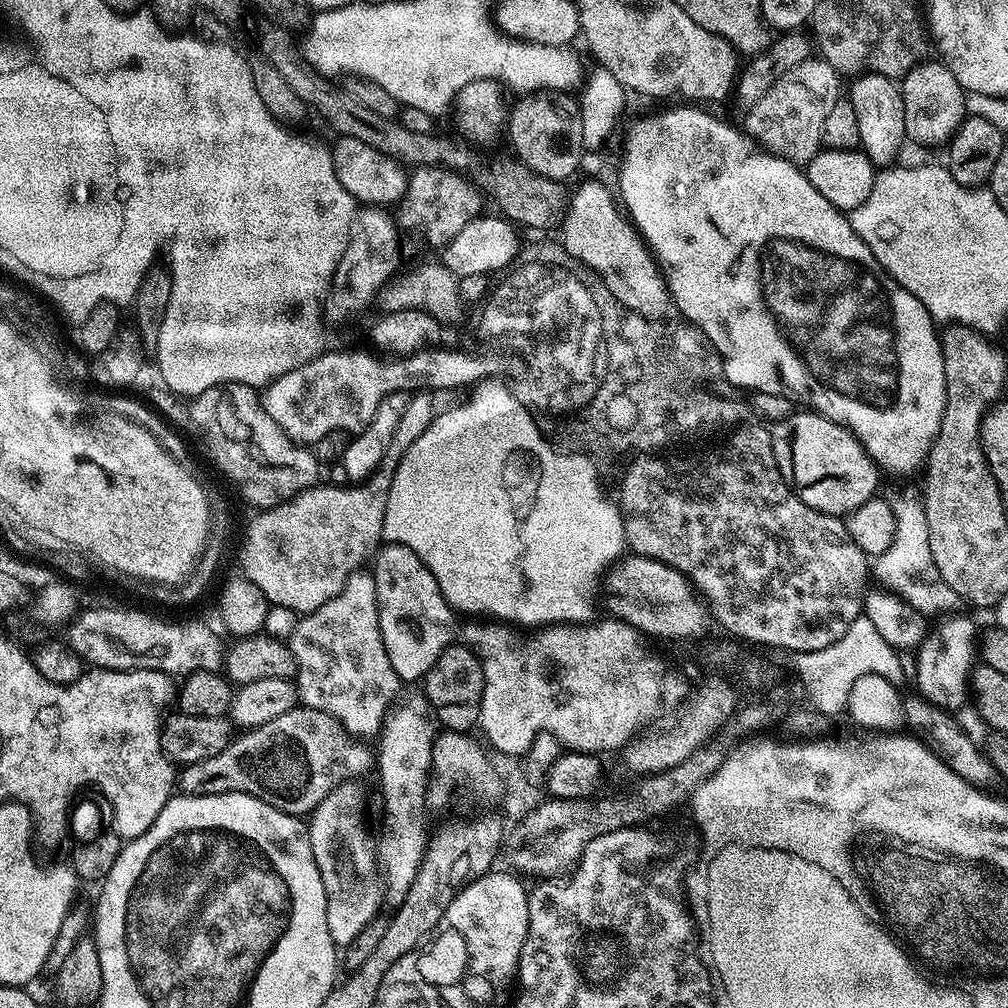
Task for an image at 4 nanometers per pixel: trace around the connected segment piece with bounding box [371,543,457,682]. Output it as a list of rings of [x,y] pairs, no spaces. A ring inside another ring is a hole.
[[[385,543],[375,553],[375,560],[376,568],[371,569],[371,574],[378,594],[378,620],[386,654],[390,654],[390,666],[394,666],[394,674],[398,674],[401,682],[419,681],[426,671],[424,636],[450,635],[457,617],[445,602],[434,574],[430,574],[414,550]]]

